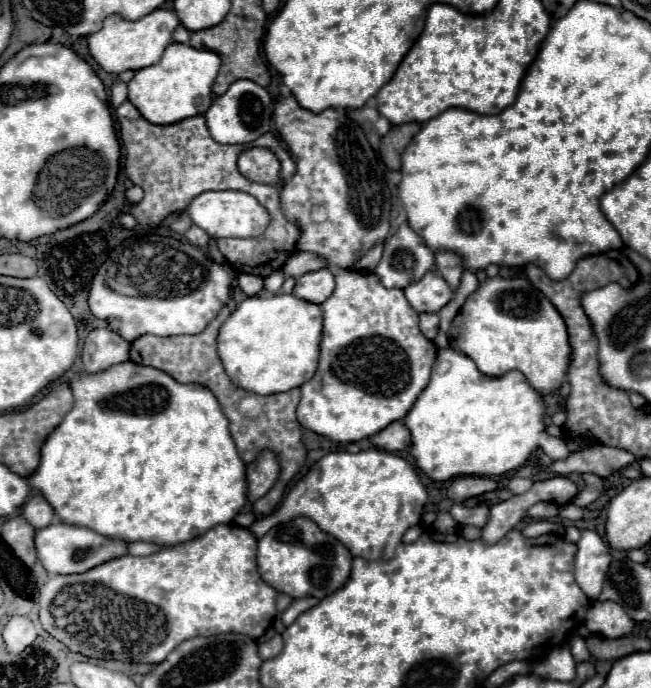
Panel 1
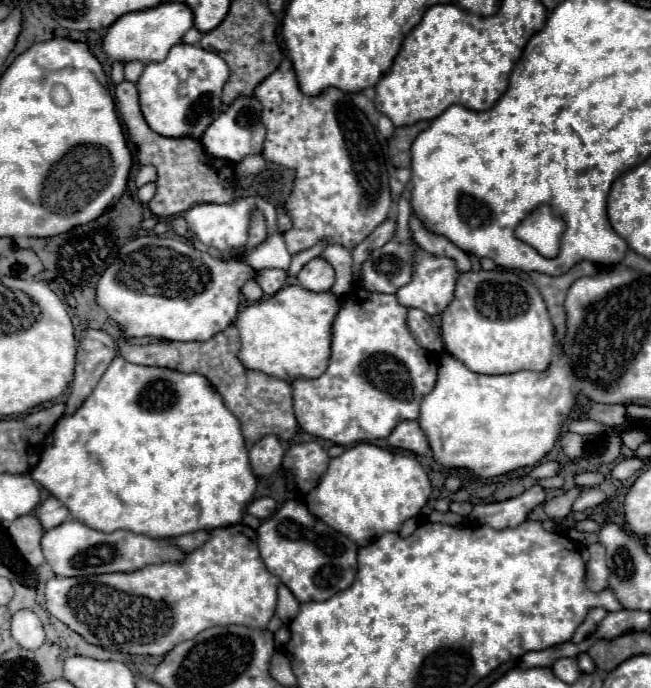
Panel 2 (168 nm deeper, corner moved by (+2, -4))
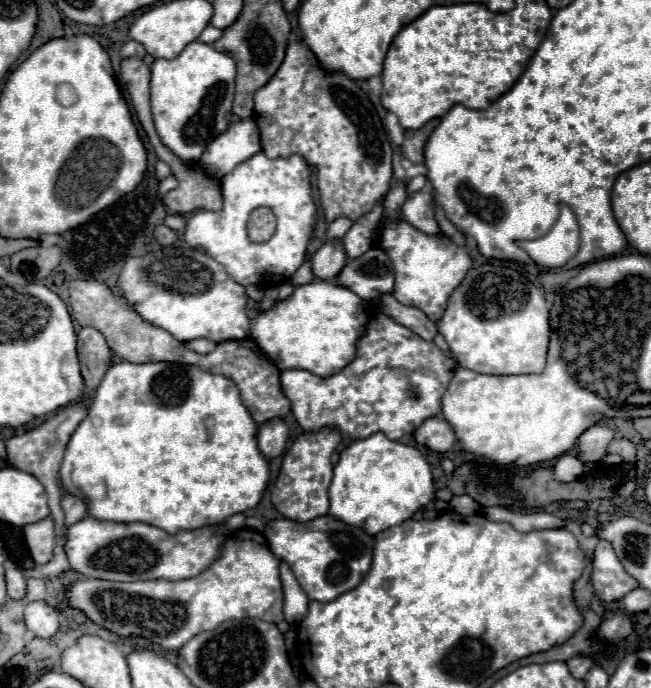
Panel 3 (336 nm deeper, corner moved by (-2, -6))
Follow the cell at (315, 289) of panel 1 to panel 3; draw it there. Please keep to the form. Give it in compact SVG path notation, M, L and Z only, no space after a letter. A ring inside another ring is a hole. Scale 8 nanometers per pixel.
M328 241L312 255L312 273L318 279L334 279L344 265L346 253L340 241Z

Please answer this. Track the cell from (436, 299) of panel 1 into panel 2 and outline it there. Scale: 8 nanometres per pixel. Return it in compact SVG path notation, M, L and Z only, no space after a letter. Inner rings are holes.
M416 245L416 257L412 257L412 279L408 285L400 287L396 291L396 297L400 301L400 305L404 307L416 307L426 311L428 315L438 315L442 313L452 297L454 297L454 287L456 287L456 279L458 279L458 269L456 269L456 261L452 261L450 257L432 257L432 253L420 249L420 245Z

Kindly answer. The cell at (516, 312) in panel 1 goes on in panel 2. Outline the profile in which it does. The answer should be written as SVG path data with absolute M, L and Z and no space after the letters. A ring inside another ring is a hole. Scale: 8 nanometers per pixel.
M492 269L492 271L468 271L458 277L456 291L452 303L442 313L442 341L446 351L462 361L470 371L484 375L502 375L516 373L522 369L528 371L544 371L552 359L552 347L556 343L554 325L550 321L548 309L540 291L530 283L520 279L512 271Z

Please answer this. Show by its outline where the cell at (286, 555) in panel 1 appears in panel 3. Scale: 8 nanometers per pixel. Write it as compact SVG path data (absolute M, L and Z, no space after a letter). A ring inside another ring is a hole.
M330 515L300 523L286 517L274 519L266 525L264 535L270 551L292 569L296 581L310 601L334 601L338 595L354 589L370 569L374 537L358 527L350 527Z

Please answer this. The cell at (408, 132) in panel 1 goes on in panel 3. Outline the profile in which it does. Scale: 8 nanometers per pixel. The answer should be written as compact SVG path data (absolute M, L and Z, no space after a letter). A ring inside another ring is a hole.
M432 119L416 131L404 131L404 143L400 147L402 155L412 163L424 163L424 145L436 125L438 125L438 119Z

